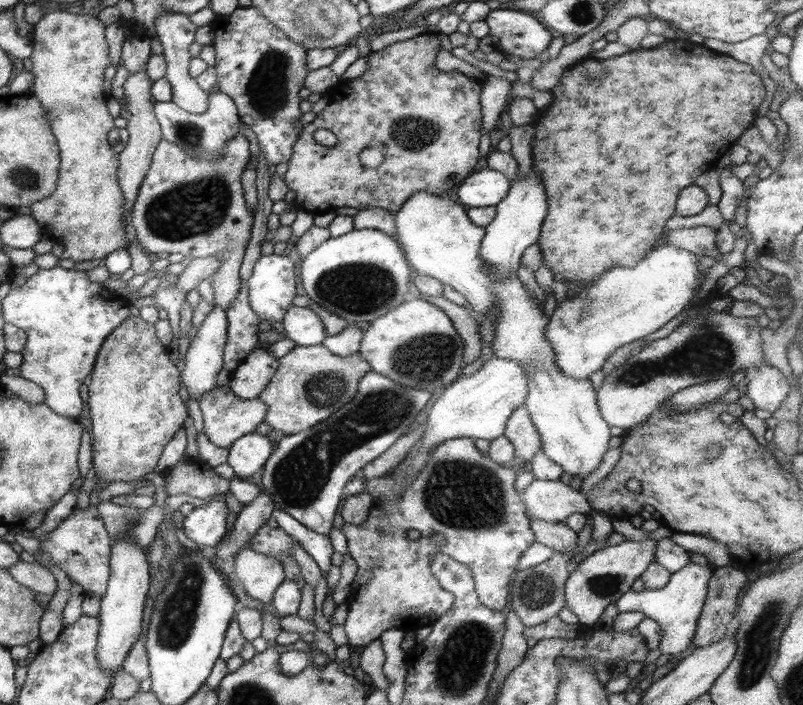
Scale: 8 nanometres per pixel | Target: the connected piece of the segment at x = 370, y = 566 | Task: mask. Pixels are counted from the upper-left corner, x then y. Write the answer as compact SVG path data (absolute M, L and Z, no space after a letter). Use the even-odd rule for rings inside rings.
M453 438L433 446L421 471L399 492L397 503L376 501L362 525L342 526L350 556L358 565L358 573L351 585L352 592L347 599L348 614L344 629L349 645L369 645L390 628L415 634L419 628L432 626L439 617L451 611L453 596L440 587L430 568L432 558L438 554L446 554L470 567L475 592L484 607L490 611L502 611L508 604L510 578L518 572L518 562L526 549L536 543L535 536L527 508L515 488L516 471L482 455L474 441L474 438ZM408 530L419 530L421 537L411 540ZM435 534L441 534L446 541L442 548L430 544Z

